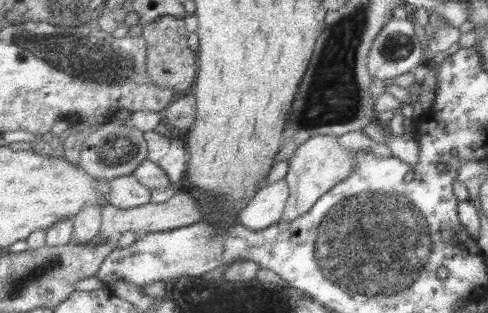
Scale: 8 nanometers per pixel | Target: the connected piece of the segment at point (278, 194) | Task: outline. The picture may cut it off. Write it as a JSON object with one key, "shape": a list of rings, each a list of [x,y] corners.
{"shape":[[[282,178],[272,184],[264,185],[258,194],[237,214],[237,221],[256,231],[268,229],[283,221],[286,206],[291,195],[288,180]]]}

